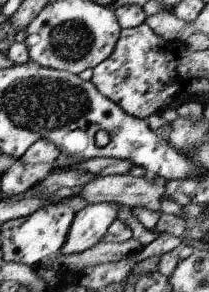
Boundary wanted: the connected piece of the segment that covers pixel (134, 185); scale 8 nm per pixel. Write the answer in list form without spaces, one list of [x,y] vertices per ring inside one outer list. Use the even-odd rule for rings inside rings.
[[[109,175],[97,177],[86,184],[81,192],[89,204],[115,203],[127,206],[145,206],[159,212],[161,198],[168,182],[163,177],[148,180],[146,177],[128,175]]]

